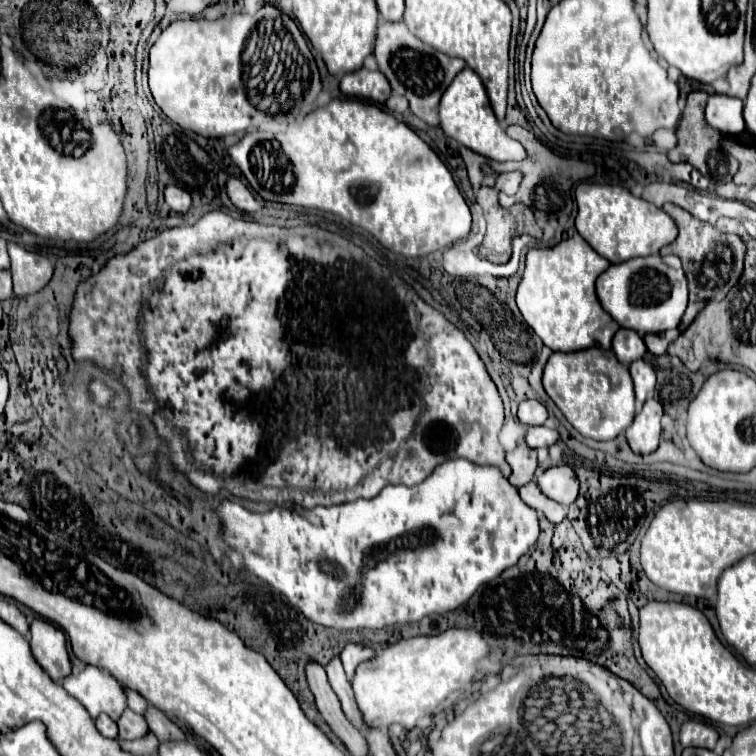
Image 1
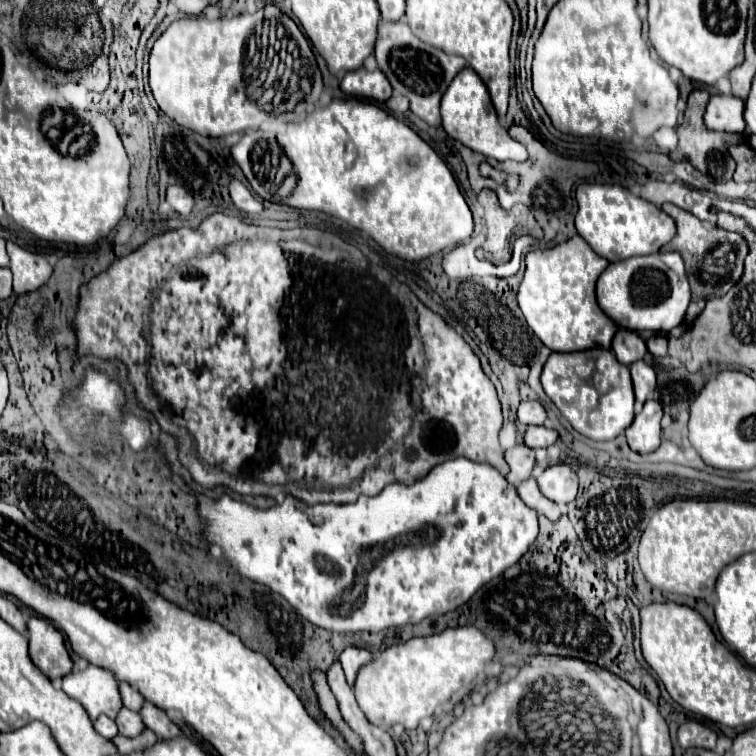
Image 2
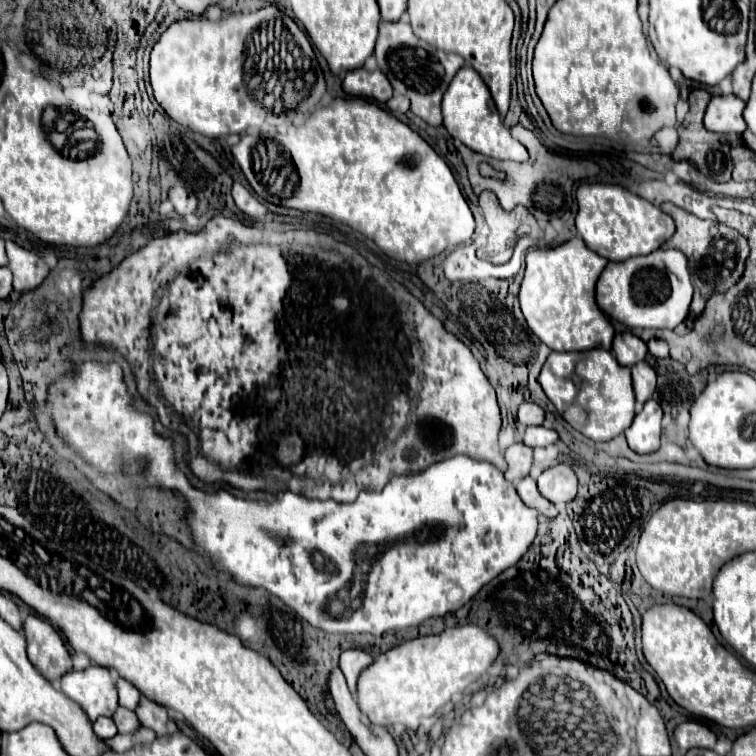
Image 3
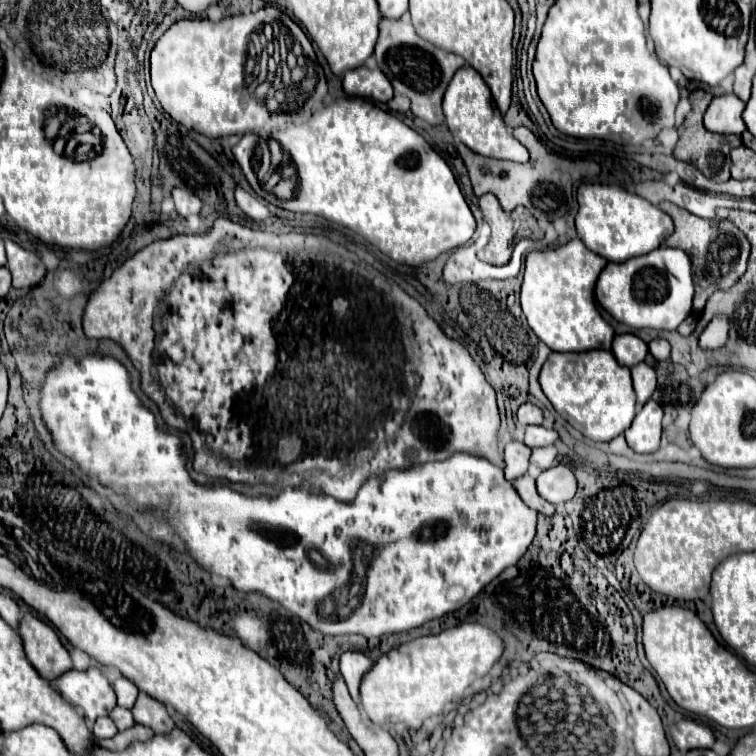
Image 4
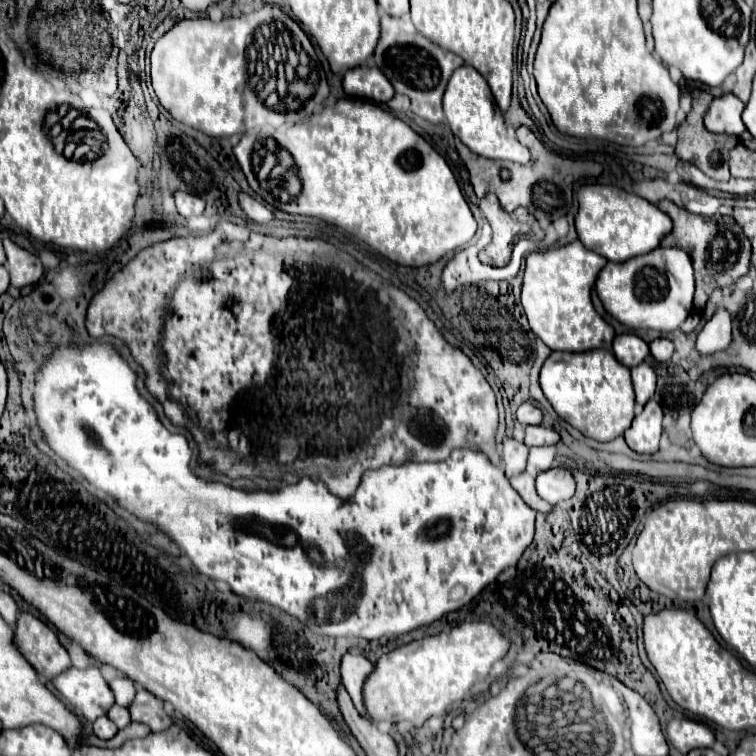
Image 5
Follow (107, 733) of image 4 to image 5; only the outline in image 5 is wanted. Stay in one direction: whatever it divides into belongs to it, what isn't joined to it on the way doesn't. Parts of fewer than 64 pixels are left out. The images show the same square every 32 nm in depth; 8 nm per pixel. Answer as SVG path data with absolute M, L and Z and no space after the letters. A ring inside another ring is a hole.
M106 716L98 718L98 720L94 722L92 730L94 730L94 734L96 734L98 738L102 738L102 740L108 740L108 738L114 738L114 736L116 736L116 732L118 732L116 724L112 724L112 720L108 720Z

